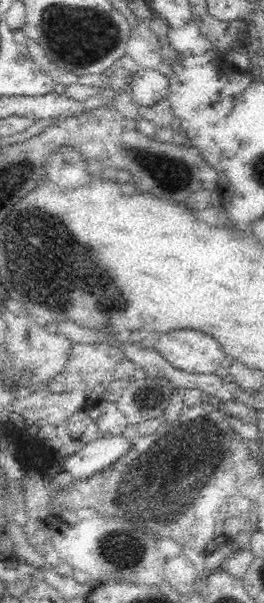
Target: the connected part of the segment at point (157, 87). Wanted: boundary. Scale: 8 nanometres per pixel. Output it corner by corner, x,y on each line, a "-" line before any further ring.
163,68
160,72
155,69
143,69
133,74
131,90
133,90
134,106
154,106
159,100
166,99
170,87
168,71

